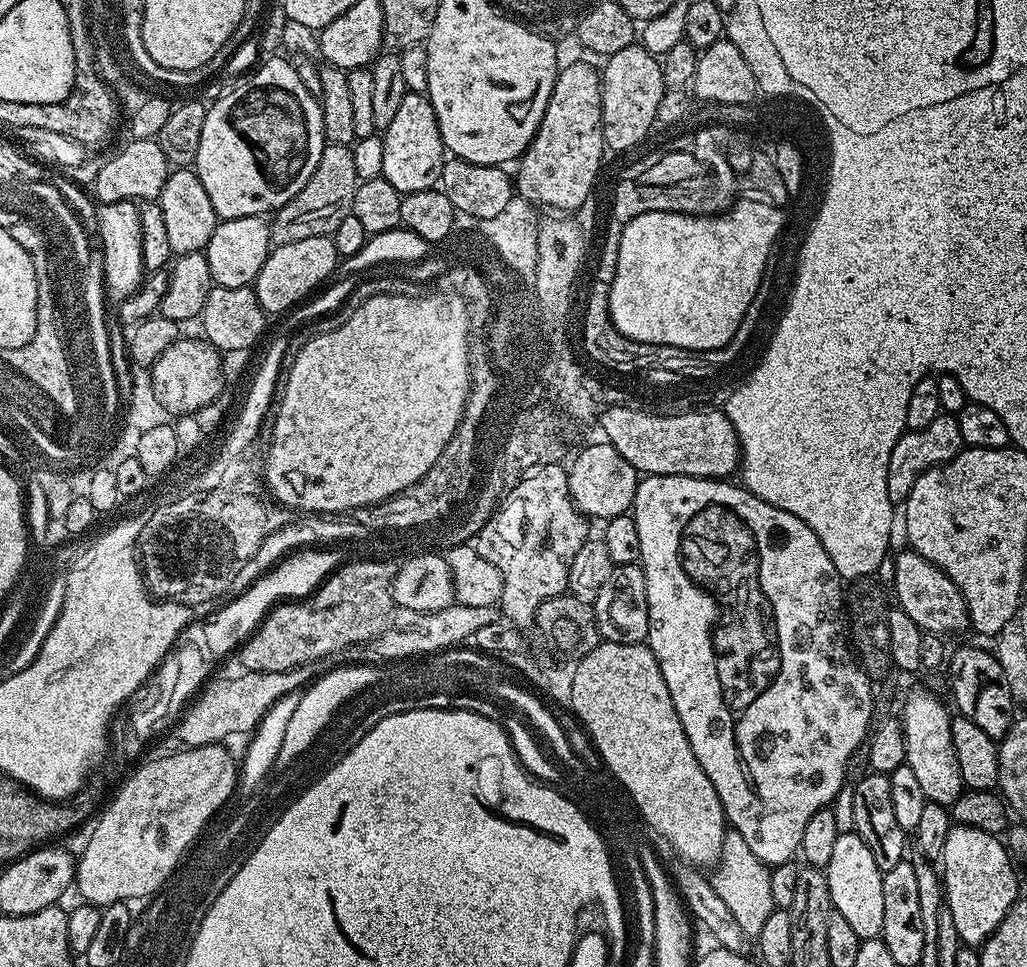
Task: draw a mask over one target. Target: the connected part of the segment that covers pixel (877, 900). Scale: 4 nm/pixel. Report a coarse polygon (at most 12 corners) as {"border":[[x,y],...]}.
{"border":[[841,831],[830,898],[861,940],[882,930],[882,878],[870,846]]}

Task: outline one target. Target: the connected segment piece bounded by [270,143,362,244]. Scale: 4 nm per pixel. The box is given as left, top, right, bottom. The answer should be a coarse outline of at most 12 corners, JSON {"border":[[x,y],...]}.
{"border":[[329,143],[306,186],[270,220],[276,244],[332,236],[362,181]]}

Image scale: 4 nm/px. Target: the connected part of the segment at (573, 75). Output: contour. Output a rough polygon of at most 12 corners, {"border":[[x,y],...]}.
{"border":[[559,69],[519,157],[521,197],[584,200],[606,150],[602,76]]}

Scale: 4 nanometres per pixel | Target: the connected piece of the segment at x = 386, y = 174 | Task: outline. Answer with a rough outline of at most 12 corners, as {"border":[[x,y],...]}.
{"border":[[398,101],[382,176],[401,194],[437,187],[446,149],[434,106]]}

